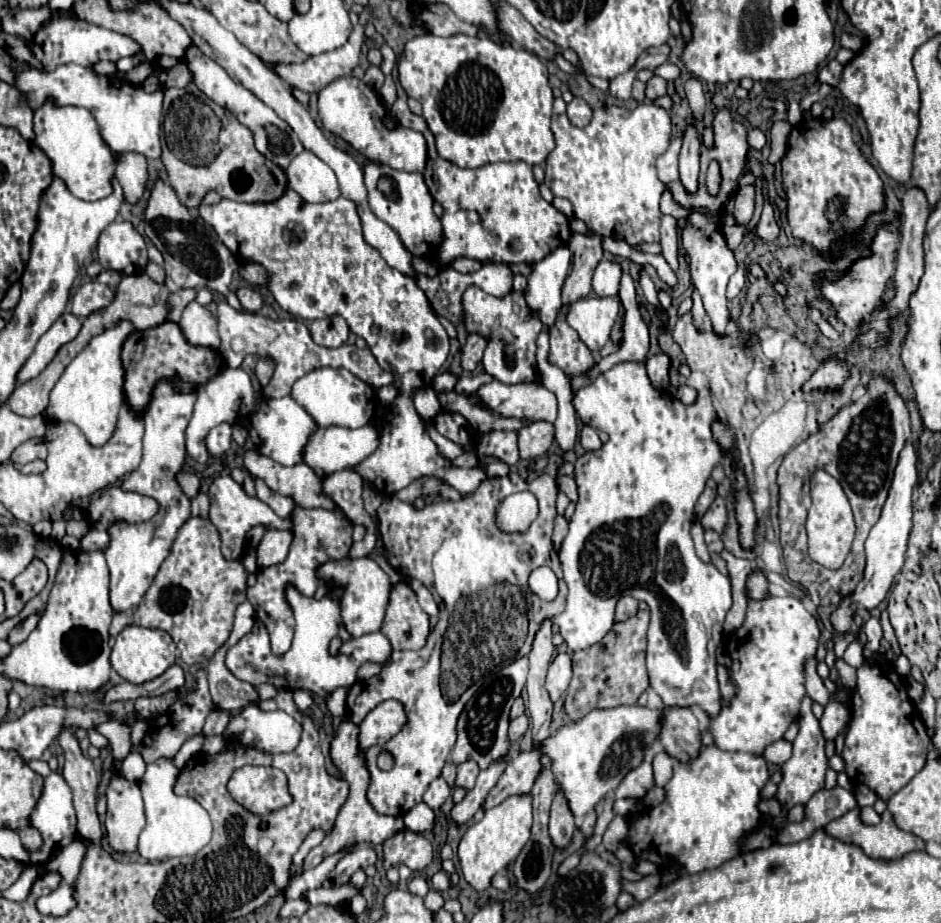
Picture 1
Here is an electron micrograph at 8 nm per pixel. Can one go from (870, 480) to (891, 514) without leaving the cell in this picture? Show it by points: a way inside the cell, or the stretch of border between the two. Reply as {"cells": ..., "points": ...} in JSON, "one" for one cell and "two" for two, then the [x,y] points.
{"cells":"two","points":[[865,544],[872,527],[880,518],[882,507],[886,502],[887,494],[891,487],[891,478],[894,478],[895,466],[898,466],[900,454]]}

